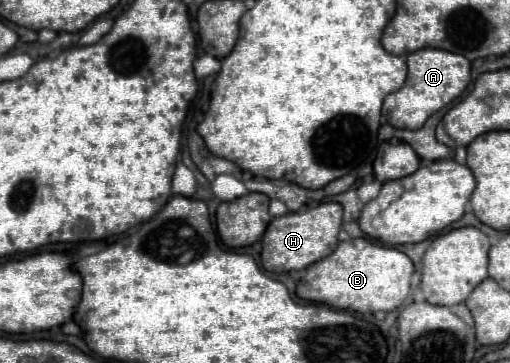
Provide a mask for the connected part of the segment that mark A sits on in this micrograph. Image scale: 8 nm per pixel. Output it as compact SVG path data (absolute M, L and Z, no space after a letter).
M423 48L411 52L407 54L407 66L409 74L405 86L389 94L383 102L383 116L395 128L411 128L411 130L421 128L433 112L441 110L443 106L459 98L471 80L471 62L465 56L447 50Z

